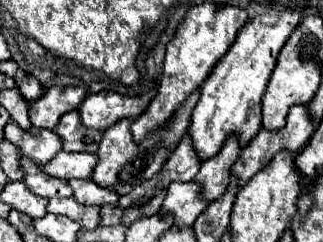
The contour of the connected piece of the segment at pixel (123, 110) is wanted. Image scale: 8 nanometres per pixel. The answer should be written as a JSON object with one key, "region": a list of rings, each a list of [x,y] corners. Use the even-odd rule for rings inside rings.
{"region":[[[101,90],[97,94],[87,94],[79,112],[81,122],[87,128],[107,130],[123,118],[139,118],[151,102],[149,94],[143,96],[121,96],[115,90]]]}

